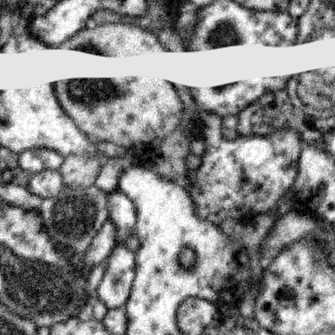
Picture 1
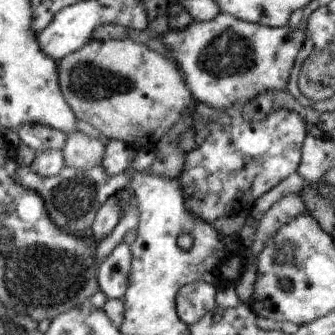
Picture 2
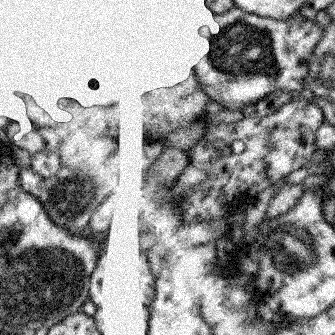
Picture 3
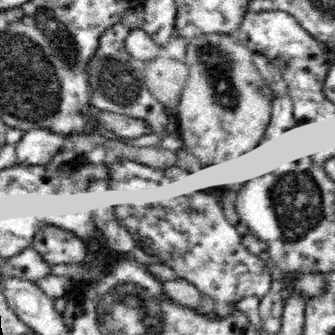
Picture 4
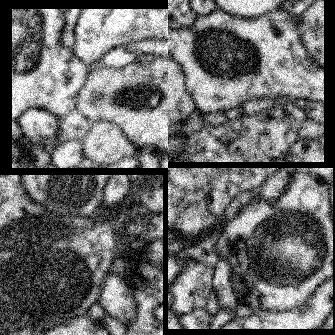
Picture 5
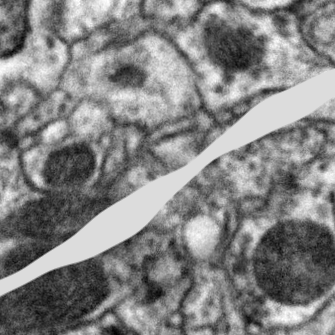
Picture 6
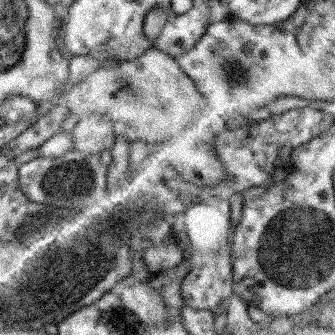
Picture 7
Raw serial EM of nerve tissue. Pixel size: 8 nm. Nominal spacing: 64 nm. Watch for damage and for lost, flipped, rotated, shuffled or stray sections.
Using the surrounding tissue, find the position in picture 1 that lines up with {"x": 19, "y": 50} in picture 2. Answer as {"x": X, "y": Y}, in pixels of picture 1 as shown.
{"x": 19, "y": 35}

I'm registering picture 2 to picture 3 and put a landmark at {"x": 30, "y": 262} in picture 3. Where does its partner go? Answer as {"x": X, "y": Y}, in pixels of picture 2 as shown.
{"x": 30, "y": 256}

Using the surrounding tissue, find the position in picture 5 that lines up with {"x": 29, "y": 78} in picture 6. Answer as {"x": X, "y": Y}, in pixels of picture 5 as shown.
{"x": 47, "y": 98}

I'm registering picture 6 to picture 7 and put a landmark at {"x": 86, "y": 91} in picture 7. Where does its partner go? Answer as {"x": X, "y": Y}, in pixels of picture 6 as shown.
{"x": 86, "y": 74}

